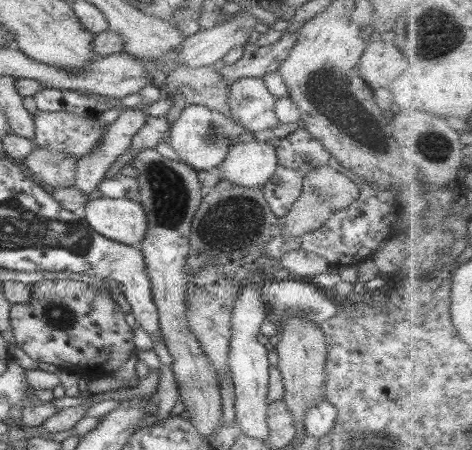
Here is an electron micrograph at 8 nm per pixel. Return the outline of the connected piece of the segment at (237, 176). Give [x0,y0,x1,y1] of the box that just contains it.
[215,140,277,188]

